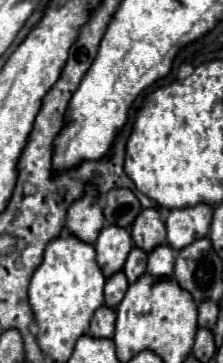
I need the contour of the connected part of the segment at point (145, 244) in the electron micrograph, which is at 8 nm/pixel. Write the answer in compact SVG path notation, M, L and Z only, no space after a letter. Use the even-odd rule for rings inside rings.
M155 207L143 209L135 223L131 225L131 237L137 247L143 251L151 251L153 247L165 243L165 223L161 221L161 215Z

